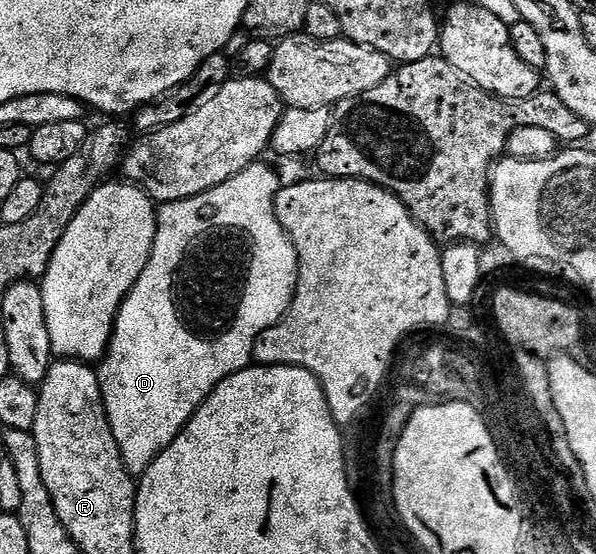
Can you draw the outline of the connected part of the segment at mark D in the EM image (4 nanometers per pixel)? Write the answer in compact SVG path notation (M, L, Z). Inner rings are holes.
M255 164L244 168L244 172L240 172L236 176L232 176L232 180L228 180L224 184L220 184L216 188L212 188L208 192L204 192L200 196L192 196L188 200L176 200L175 202L167 202L157 207L158 211L158 227L156 228L156 236L152 244L152 252L148 256L148 264L144 268L144 272L140 276L140 280L136 280L136 284L130 290L130 294L123 300L122 306L118 309L118 318L114 322L114 334L110 338L110 348L106 351L105 358L101 359L100 369L98 370L98 383L102 389L102 402L106 406L106 415L110 421L112 428L112 436L116 436L116 444L120 448L120 456L122 462L126 466L126 470L132 476L141 476L142 473L149 468L153 462L160 456L160 452L164 452L164 448L168 448L172 444L172 440L176 440L176 436L186 427L188 420L195 412L204 404L204 400L211 394L218 385L220 385L225 378L232 376L236 372L246 369L251 365L254 356L254 345L260 336L260 332L264 332L268 328L278 325L279 322L285 318L288 308L294 299L296 292L296 284L298 283L298 257L296 256L296 248L290 242L289 234L284 232L284 228L280 224L280 220L274 211L274 198L278 195L280 189L280 181L278 182L278 174L274 170L269 170L268 167L262 166L263 164Z

